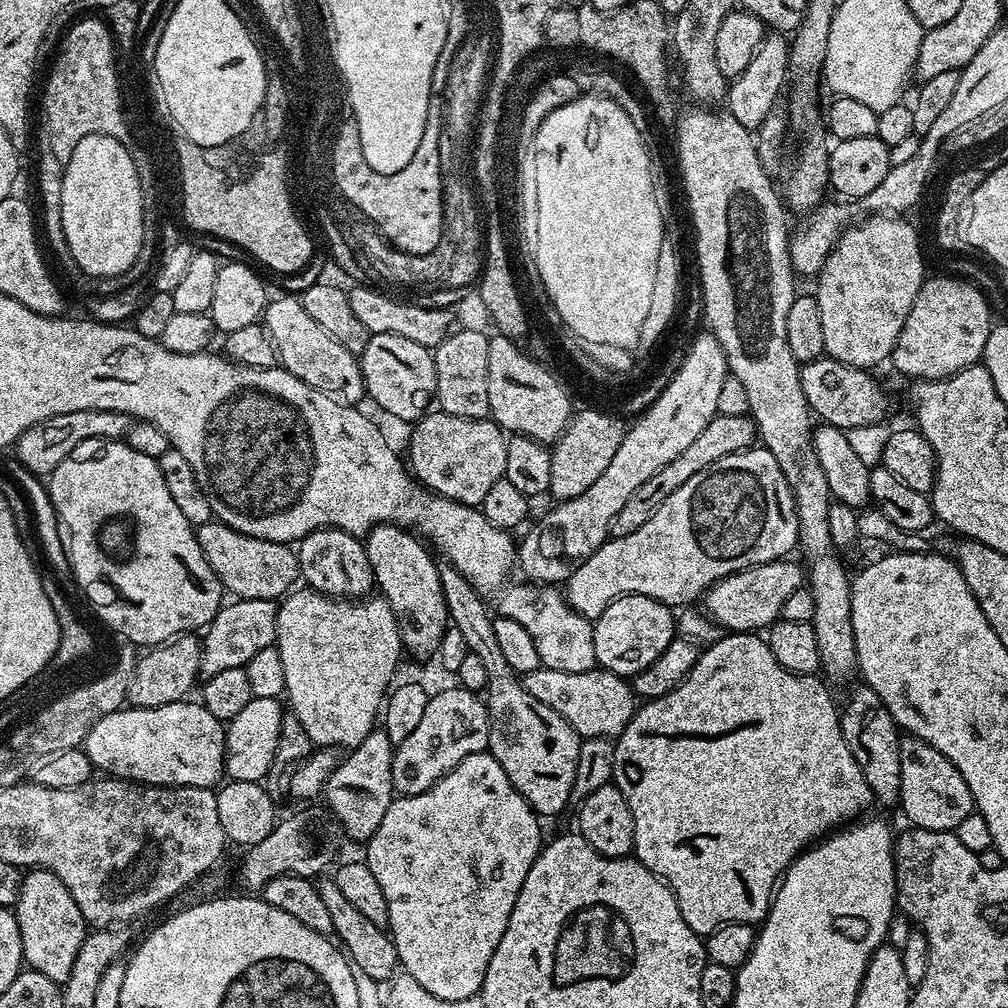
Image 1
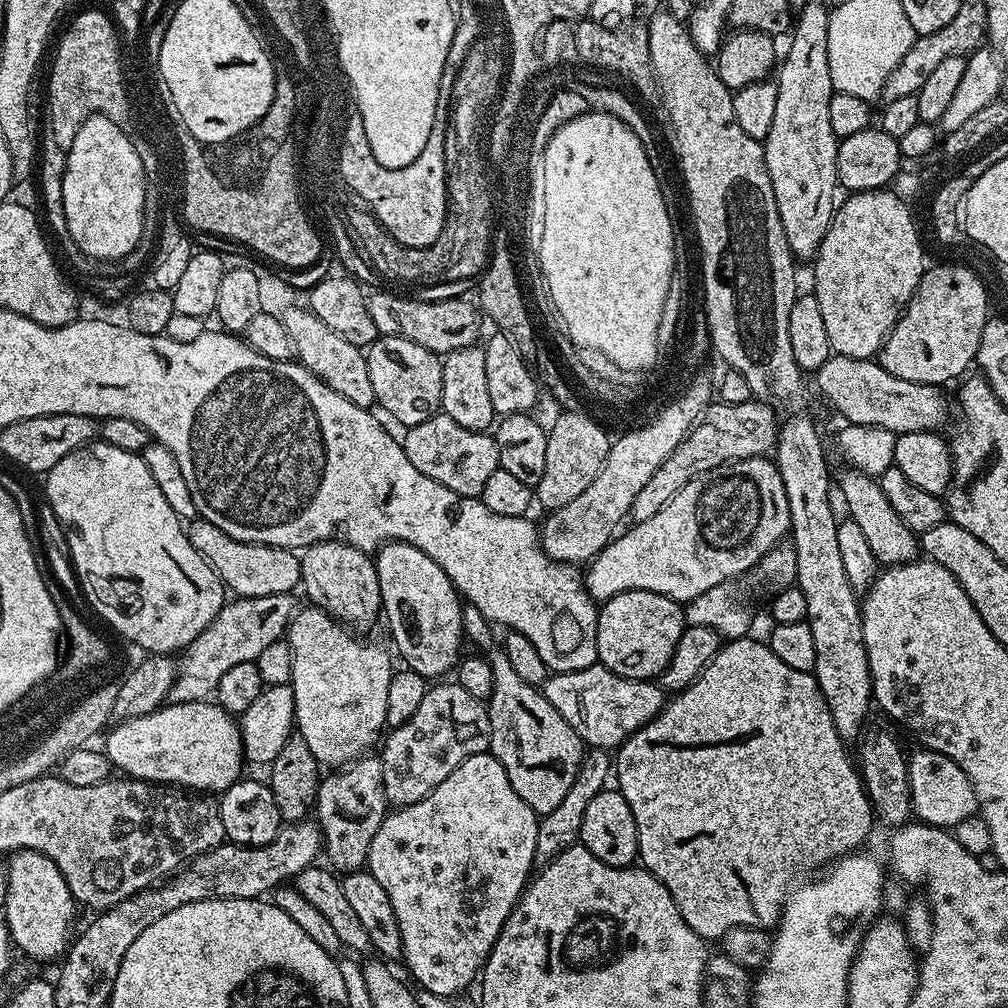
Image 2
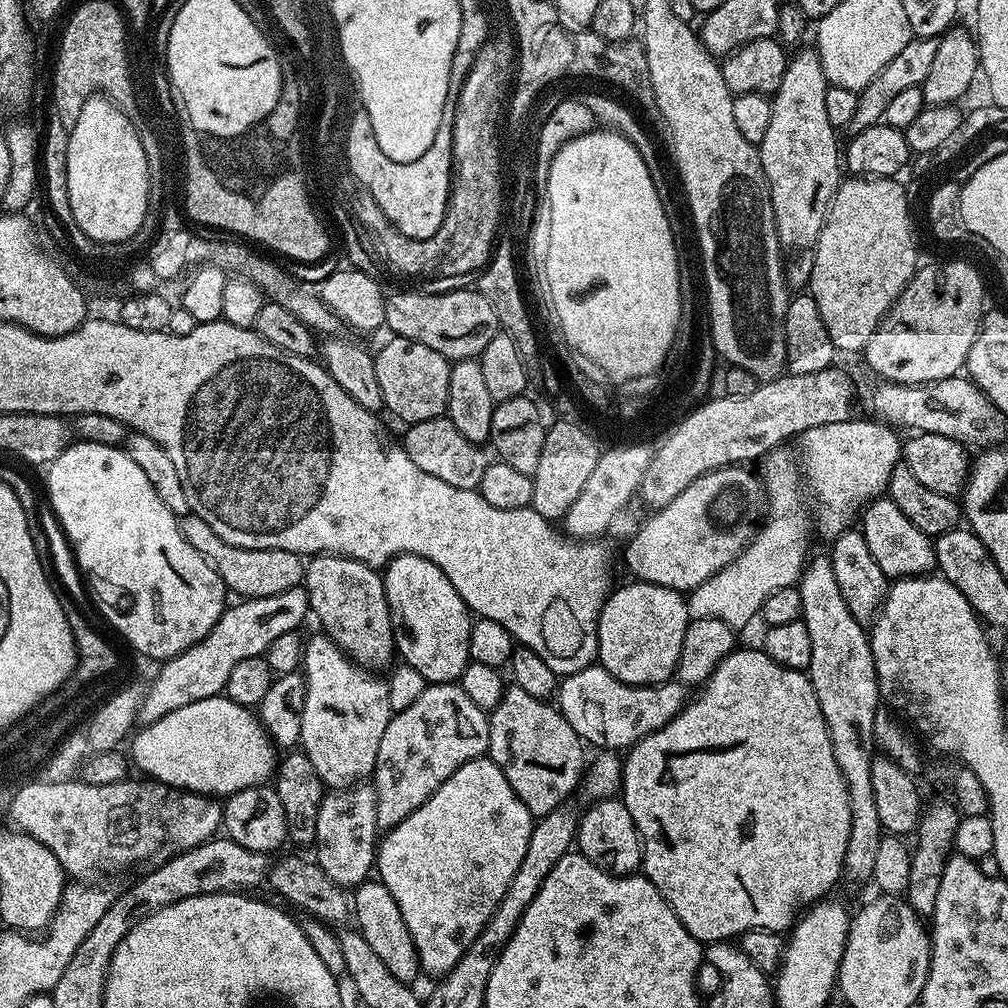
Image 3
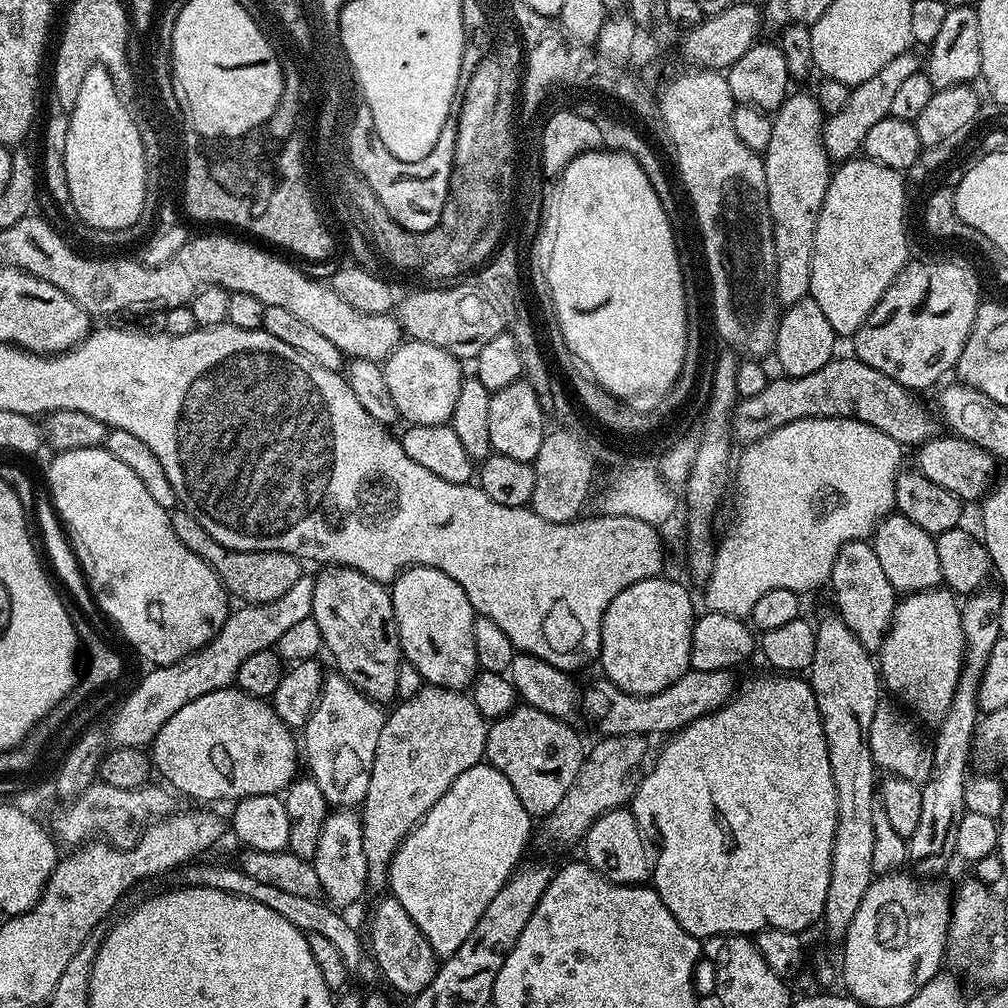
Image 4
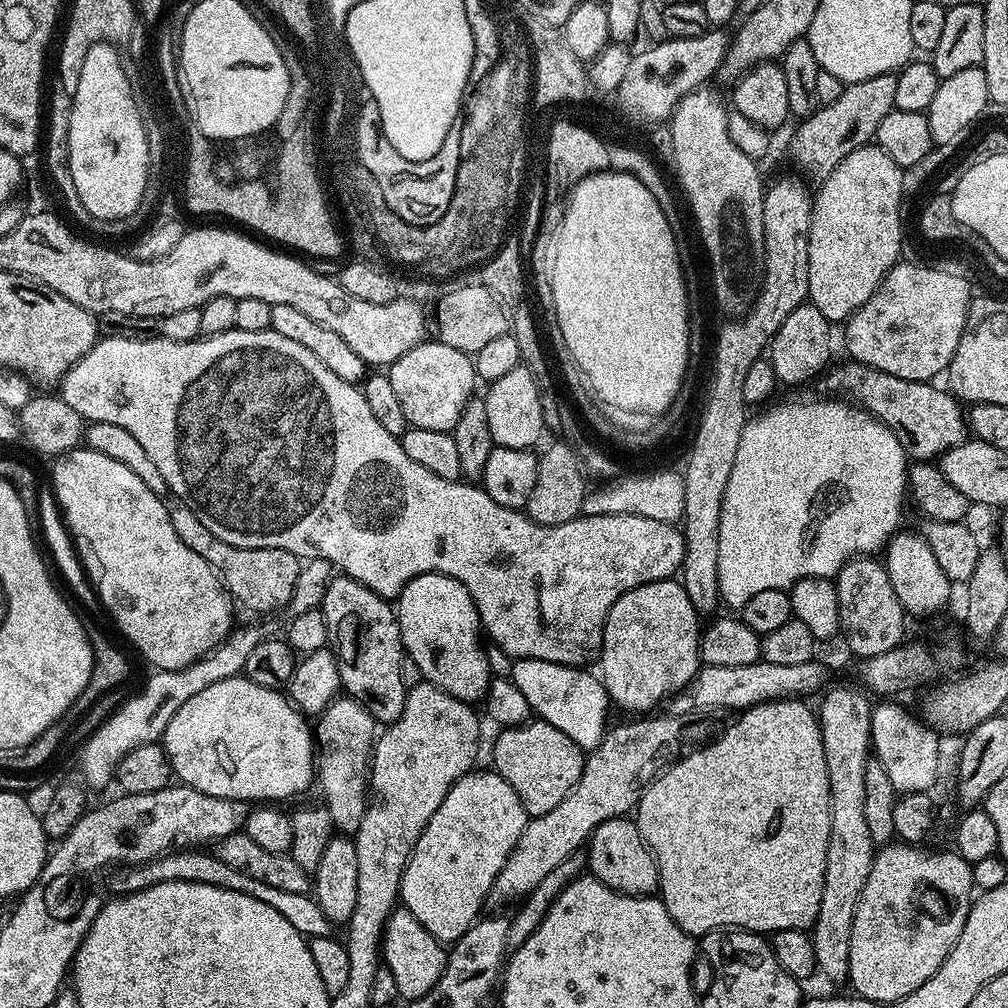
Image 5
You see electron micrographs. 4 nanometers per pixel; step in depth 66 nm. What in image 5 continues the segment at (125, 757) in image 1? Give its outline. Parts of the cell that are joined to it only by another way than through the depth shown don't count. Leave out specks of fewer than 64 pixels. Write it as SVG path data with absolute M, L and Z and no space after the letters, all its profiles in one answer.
M243 674L214 682L214 686L206 686L206 690L198 690L198 694L170 718L162 743L175 779L183 787L214 798L282 802L278 800L288 800L314 784L314 732L304 713L283 691L258 686L258 682Z

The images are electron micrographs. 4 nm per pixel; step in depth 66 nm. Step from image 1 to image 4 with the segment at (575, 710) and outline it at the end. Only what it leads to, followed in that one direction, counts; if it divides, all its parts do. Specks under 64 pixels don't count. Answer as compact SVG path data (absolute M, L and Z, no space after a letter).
M689 670L678 678L678 682L666 686L666 690L658 690L658 694L649 696L635 696L614 686L607 678L599 678L588 689L583 689L582 708L592 715L593 722L601 728L604 736L667 737L679 732L690 722L724 707L738 688L732 676L733 673L728 670Z

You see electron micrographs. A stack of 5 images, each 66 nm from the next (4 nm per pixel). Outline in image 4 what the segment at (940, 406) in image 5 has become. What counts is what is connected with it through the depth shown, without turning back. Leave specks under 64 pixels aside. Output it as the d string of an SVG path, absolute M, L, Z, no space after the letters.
M851 355L842 356L826 362L822 370L814 370L814 374L806 374L802 378L781 375L780 380L769 379L766 390L754 394L754 398L740 400L732 414L730 431L733 437L747 446L778 426L819 416L861 420L882 430L882 434L890 434L890 438L902 446L919 446L937 435L938 420L933 409L929 405L928 409L913 389L894 382L894 378L882 374L882 370L874 370L874 366L866 366L866 362Z

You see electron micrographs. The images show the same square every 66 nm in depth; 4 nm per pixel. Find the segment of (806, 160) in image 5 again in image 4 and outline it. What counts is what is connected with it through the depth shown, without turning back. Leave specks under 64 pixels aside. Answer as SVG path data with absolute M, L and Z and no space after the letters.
M909 50L898 54L898 58L890 58L874 78L866 78L866 82L855 85L851 89L846 106L838 110L838 114L827 117L824 121L824 149L828 152L829 161L843 162L853 159L863 149L866 142L866 134L870 134L871 128L882 118L892 115L890 105L894 102L894 93L910 78L910 74L921 71L922 60Z

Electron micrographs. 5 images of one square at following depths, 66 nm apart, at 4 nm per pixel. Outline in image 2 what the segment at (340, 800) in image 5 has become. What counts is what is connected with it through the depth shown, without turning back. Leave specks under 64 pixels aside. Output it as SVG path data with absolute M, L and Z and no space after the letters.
M315 606L305 607L301 607L293 616L286 633L292 655L291 685L296 711L295 731L306 742L306 746L310 746L310 754L314 754L321 766L343 766L365 755L371 749L368 747L376 739L377 743L385 731L386 697L394 671L393 653L388 653L380 644L359 640L351 627L345 626L323 609Z

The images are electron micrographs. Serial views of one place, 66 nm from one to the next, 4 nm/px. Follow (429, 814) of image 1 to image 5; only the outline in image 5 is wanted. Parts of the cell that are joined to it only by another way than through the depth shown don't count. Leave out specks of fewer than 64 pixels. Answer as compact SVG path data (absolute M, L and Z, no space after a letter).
M473 770L463 776L446 794L442 806L438 806L430 822L426 822L426 830L422 830L422 838L418 838L402 874L400 900L403 907L445 946L455 944L476 923L481 915L480 907L485 907L488 891L494 886L502 866L506 866L506 858L510 858L514 846L518 846L518 838L522 838L522 830L530 819L508 780L502 779L495 770L480 771Z

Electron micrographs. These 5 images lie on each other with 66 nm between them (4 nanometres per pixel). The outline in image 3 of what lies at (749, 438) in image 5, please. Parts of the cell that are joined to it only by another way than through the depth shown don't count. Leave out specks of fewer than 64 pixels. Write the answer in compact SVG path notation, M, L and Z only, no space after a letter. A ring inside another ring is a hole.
M853 418L846 422L814 426L799 437L798 443L804 447L804 472L808 475L808 484L812 487L813 494L816 495L816 520L820 523L821 534L828 536L827 538L839 536L851 525L848 523L852 519L853 523L861 515L861 506L885 495L890 474L894 466L901 463L901 437L896 437L899 435L889 425L872 420ZM784 450L769 452L767 456L763 457L763 464L762 476L766 481L766 515L763 517L756 535L748 543L748 548L738 559L730 562L730 566L726 566L706 582L702 582L702 586L687 593L688 614L693 620L718 618L731 628L743 630L752 619L755 621L759 617L760 608L770 593L800 583L800 575L804 572L804 566L810 559L808 535L812 532L811 526L808 525L808 512L804 509L804 496L800 493L800 480L791 472L792 460L784 453Z

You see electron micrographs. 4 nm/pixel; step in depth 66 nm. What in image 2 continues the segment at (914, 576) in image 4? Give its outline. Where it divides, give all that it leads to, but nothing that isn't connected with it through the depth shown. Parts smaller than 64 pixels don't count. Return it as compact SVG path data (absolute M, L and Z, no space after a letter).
M847 471L840 476L840 492L844 495L845 506L848 507L847 515L858 522L866 543L870 550L874 550L877 565L909 564L911 560L917 559L921 555L917 533L910 531L906 522L902 522L898 514L894 514L894 506L890 506L886 494L882 494L879 483L864 472Z

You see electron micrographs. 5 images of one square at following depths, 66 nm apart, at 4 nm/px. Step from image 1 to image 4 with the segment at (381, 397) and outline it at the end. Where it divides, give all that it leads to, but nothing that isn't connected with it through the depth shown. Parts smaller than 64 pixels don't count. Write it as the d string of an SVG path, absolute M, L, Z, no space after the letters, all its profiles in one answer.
M405 339L388 355L382 364L386 374L386 387L398 406L400 420L413 424L447 424L454 414L454 401L458 398L460 383L465 373L460 372L461 361L430 342Z

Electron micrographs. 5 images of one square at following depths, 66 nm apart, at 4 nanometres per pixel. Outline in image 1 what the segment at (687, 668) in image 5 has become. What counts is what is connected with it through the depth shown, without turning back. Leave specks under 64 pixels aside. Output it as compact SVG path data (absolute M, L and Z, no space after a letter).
M619 596L592 626L594 654L599 667L625 678L637 676L678 635L678 620L667 604L645 596Z

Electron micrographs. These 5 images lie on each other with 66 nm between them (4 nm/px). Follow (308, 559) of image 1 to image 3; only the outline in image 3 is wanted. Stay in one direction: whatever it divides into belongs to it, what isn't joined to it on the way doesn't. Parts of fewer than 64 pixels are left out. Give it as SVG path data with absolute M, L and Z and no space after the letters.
M323 554L311 557L305 563L302 584L307 590L309 609L313 617L316 616L320 622L325 635L331 637L356 664L367 668L368 671L378 672L381 671L380 668L387 669L393 663L396 651L392 619L389 614L389 604L386 602L383 575L377 569L348 556Z

